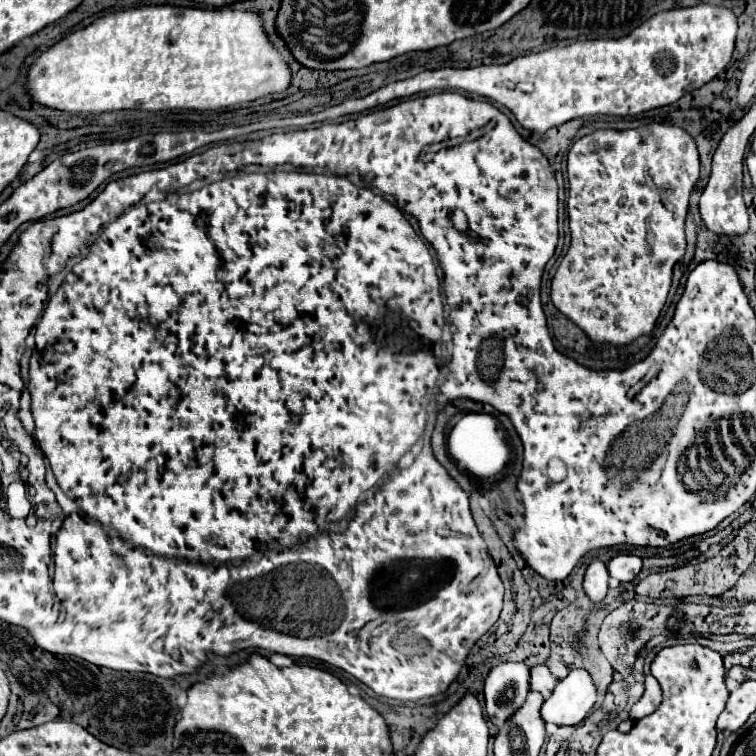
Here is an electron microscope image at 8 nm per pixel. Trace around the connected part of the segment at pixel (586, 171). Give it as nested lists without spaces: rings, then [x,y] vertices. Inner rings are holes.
[[[651,123],[639,129],[627,129],[627,131],[597,129],[581,137],[579,141],[575,141],[573,147],[569,149],[567,177],[569,177],[567,213],[569,213],[569,227],[571,227],[571,245],[551,279],[551,301],[567,319],[571,319],[577,327],[581,327],[595,345],[617,345],[617,347],[629,345],[637,341],[641,335],[649,335],[653,331],[659,319],[659,313],[667,301],[671,283],[673,283],[673,267],[685,255],[685,219],[687,219],[687,209],[689,209],[689,195],[699,179],[697,143],[685,129],[677,125],[667,125],[667,123]]]

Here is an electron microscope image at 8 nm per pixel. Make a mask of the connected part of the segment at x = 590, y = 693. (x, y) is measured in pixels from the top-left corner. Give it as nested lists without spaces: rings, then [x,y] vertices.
[[[573,669],[565,679],[557,681],[553,695],[543,703],[541,717],[545,723],[577,725],[583,721],[597,701],[597,687],[585,669]]]

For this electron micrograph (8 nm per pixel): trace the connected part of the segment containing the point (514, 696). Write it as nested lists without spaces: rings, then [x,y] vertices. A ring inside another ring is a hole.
[[[499,663],[485,679],[485,713],[501,729],[525,703],[529,693],[529,669],[523,663]]]

